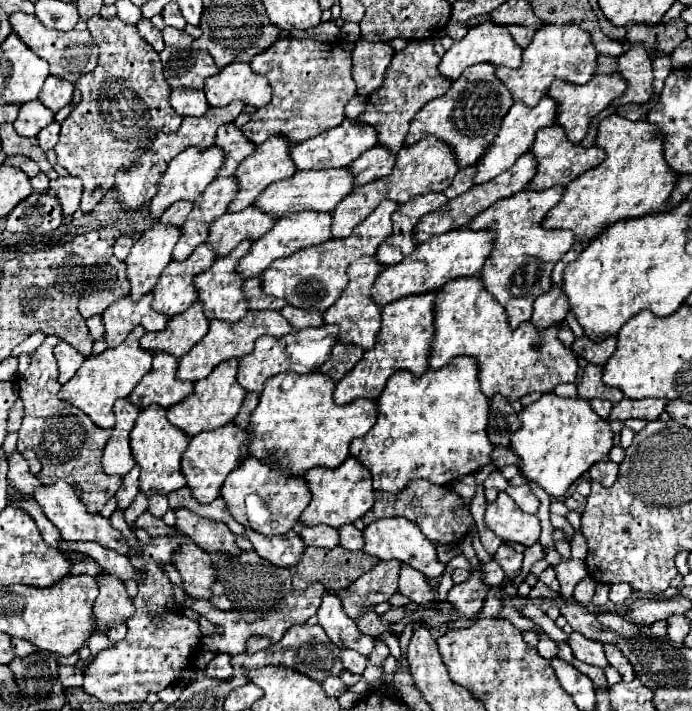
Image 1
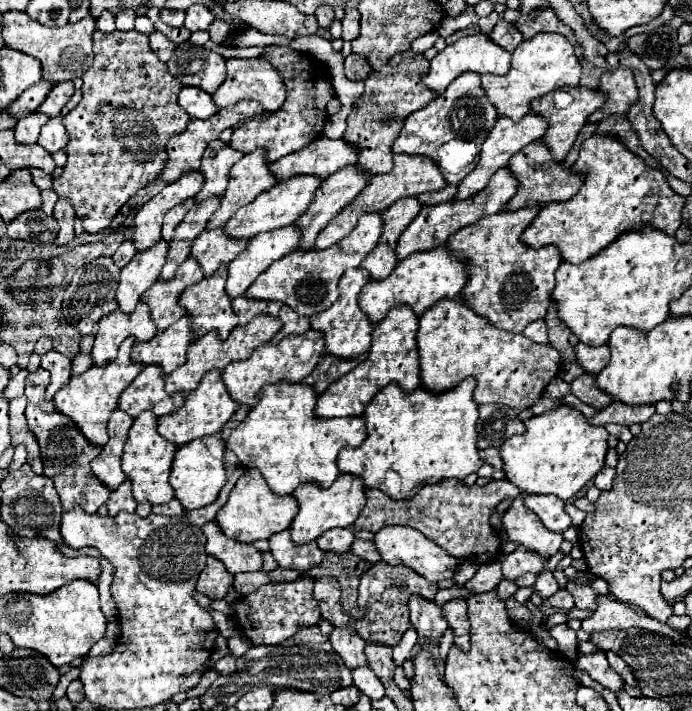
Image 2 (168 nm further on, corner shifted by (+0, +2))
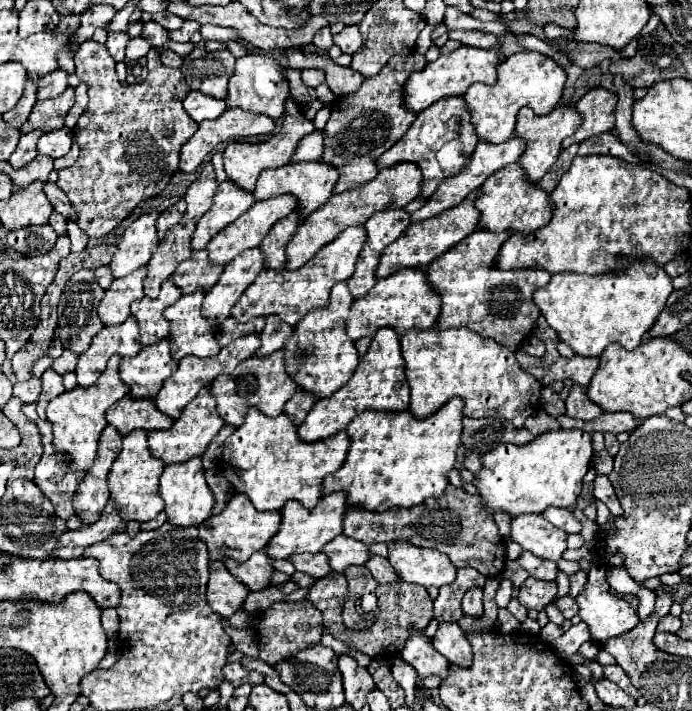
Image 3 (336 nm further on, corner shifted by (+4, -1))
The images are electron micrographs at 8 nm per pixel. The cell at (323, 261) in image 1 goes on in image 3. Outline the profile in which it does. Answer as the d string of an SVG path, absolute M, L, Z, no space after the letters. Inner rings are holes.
M364 226L348 228L344 234L340 234L336 240L332 240L328 246L320 248L320 252L316 252L316 256L308 264L304 264L300 270L296 270L296 272L288 272L288 270L260 272L260 276L250 284L250 288L234 304L232 316L238 322L248 322L256 316L274 314L282 322L296 326L296 322L300 318L304 318L312 308L328 304L330 288L336 282L348 280L352 276L354 266L356 266L356 258L360 254L360 248L364 246L364 240L366 240Z

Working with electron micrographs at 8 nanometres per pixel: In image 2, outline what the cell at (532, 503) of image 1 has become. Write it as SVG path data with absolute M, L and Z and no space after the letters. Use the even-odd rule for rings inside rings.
M520 493L524 505L534 511L540 521L554 533L564 533L572 521L564 511L564 501L552 495L532 495L532 493Z

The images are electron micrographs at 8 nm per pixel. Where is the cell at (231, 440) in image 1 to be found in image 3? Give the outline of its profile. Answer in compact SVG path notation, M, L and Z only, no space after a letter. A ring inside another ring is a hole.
M192 458L184 464L168 464L160 478L160 498L164 500L164 512L168 522L174 526L200 526L212 516L214 496L204 480L204 470L200 458Z

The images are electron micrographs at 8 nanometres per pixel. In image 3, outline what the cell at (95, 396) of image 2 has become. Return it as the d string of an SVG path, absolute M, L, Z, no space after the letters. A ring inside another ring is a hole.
M112 356L106 364L106 370L100 374L100 378L92 386L88 388L78 386L70 392L64 392L56 396L46 408L46 416L52 422L52 430L54 430L52 444L58 452L64 452L70 456L70 466L76 472L86 472L92 466L98 450L98 438L106 428L106 418L104 418L106 410L128 394L126 384L118 376L118 364L120 364L120 358Z

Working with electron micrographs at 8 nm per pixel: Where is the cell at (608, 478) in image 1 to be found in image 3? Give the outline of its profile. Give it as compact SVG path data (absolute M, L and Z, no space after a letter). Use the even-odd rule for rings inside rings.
M596 476L596 480L594 480L594 496L612 510L612 516L622 516L620 502L618 502L618 498L614 494L614 488L612 488L612 484L610 484L610 480L606 476Z

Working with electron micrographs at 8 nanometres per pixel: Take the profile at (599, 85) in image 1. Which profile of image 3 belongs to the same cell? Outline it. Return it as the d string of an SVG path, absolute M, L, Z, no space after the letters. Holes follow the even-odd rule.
M556 106L550 114L546 116L536 116L532 112L532 108L522 108L516 116L516 128L514 128L514 136L524 138L526 140L526 150L520 156L520 168L524 170L524 176L528 182L538 182L548 170L550 166L558 160L560 156L560 144L566 136L574 134L574 130L580 126L580 116L574 108L568 106Z

